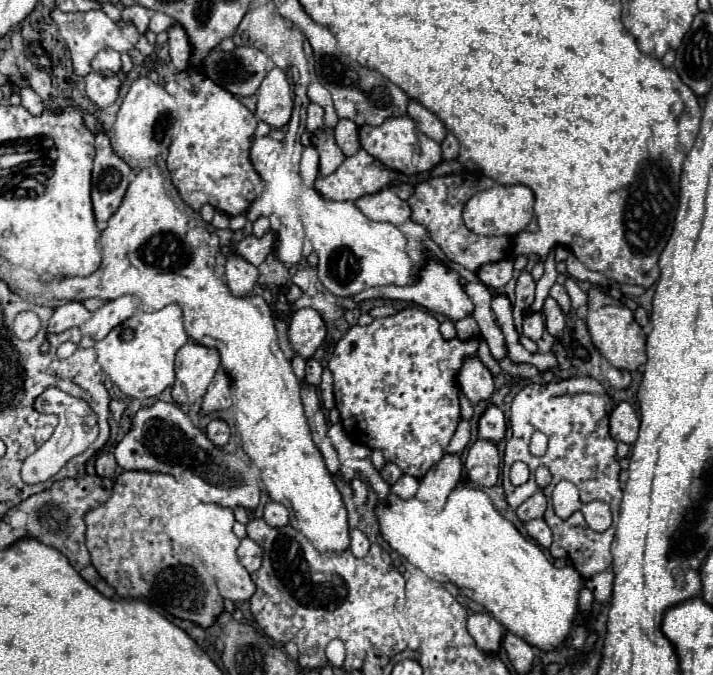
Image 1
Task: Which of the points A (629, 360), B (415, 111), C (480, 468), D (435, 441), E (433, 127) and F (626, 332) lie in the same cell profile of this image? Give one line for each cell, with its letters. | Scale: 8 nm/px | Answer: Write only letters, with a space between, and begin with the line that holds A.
A F
B E
C
D

